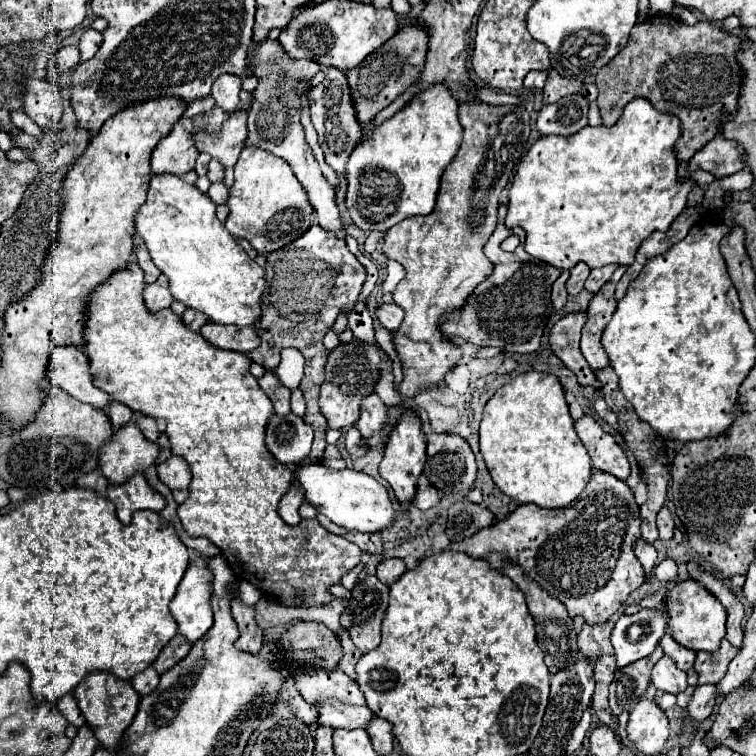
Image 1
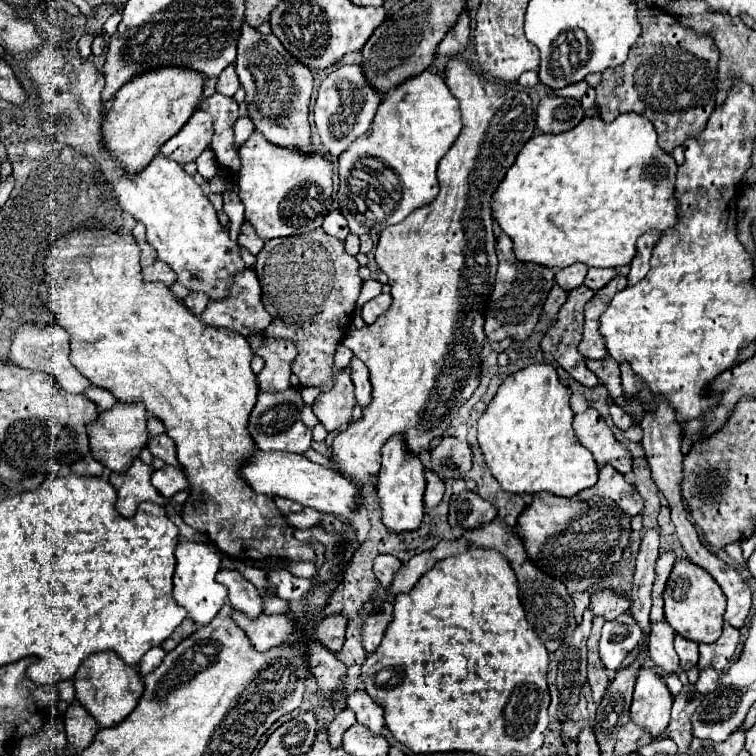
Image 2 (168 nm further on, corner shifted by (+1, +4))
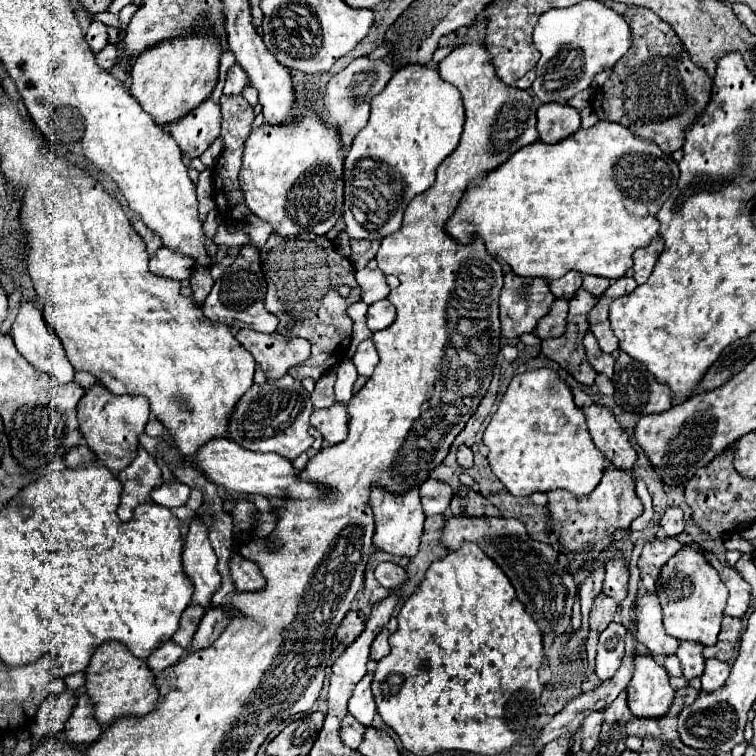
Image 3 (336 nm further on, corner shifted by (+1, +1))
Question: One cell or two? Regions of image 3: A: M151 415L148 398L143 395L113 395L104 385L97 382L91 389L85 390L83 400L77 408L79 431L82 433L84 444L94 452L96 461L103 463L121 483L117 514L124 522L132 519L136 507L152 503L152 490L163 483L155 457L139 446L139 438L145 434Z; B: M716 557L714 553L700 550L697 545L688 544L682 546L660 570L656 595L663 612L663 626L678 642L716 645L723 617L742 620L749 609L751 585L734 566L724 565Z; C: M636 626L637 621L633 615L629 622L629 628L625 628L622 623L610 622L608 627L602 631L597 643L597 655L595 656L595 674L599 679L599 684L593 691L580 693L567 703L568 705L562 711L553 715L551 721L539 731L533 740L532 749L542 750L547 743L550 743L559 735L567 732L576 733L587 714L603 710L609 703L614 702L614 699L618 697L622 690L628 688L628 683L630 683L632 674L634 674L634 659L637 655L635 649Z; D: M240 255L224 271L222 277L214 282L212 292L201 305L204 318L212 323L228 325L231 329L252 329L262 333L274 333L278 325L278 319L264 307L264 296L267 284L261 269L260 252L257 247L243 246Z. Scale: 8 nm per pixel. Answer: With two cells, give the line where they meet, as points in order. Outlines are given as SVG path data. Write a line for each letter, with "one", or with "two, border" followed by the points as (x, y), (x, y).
A: two, border (139, 446), (135, 457), (117, 476)
B: two, border (701, 550), (727, 588), (725, 615)
C: two, border (627, 628), (623, 638), (624, 649), (619, 666), (613, 675), (599, 682)
D: one

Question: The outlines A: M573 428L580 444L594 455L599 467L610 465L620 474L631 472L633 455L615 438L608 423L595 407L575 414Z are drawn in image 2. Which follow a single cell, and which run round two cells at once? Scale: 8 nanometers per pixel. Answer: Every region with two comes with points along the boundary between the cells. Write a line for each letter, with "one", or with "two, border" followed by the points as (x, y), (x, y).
A: one

